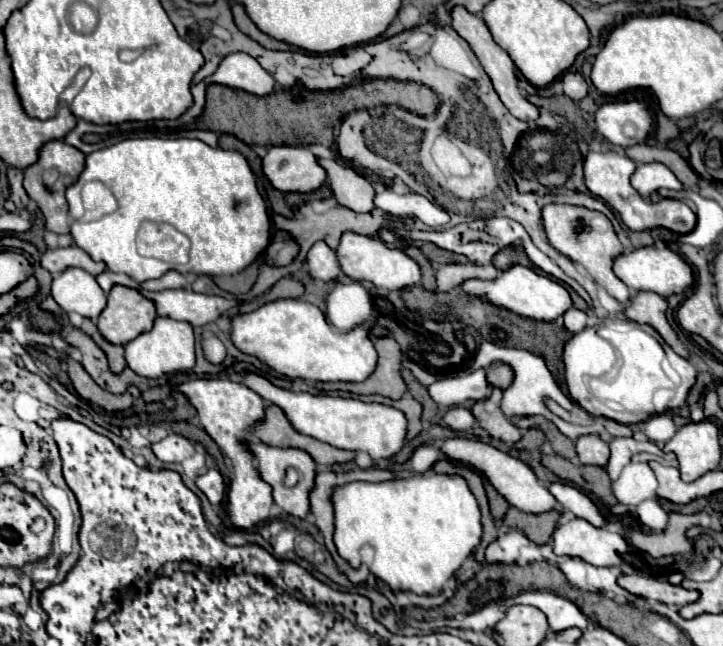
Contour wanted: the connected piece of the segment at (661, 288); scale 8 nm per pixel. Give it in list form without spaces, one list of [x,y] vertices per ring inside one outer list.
[[[646,246],[646,248],[636,248],[632,252],[622,252],[614,258],[614,274],[632,290],[632,292],[640,292],[640,290],[650,290],[656,292],[660,296],[670,296],[674,292],[684,292],[692,286],[692,268],[670,248],[654,248],[654,246]]]

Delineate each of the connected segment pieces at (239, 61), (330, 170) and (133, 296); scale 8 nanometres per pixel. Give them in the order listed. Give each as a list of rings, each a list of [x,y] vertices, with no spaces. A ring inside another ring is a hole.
[[[244,52],[228,54],[220,62],[218,70],[208,76],[208,84],[226,84],[256,96],[266,96],[276,88],[276,80],[252,56]]]
[[[316,158],[318,164],[326,170],[330,190],[334,194],[334,200],[340,206],[346,206],[354,212],[370,212],[374,208],[374,186],[368,178],[356,174],[350,166],[338,164],[334,160]]]
[[[116,286],[108,292],[108,304],[96,320],[100,334],[112,344],[128,344],[140,332],[152,328],[156,304],[134,288]]]

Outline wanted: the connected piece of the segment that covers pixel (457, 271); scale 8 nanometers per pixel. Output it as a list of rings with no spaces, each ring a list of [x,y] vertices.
[[[470,262],[468,264],[444,264],[436,272],[440,292],[448,292],[468,278],[494,280],[496,276],[498,276],[498,270],[492,264],[490,266],[478,266],[478,264],[470,264]]]

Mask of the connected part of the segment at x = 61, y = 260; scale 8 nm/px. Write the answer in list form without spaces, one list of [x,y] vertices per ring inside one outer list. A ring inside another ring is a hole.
[[[68,246],[68,248],[54,248],[54,250],[46,250],[40,258],[40,266],[46,268],[50,274],[60,274],[66,268],[78,266],[86,272],[90,272],[92,276],[98,276],[100,272],[104,272],[104,264],[94,262],[82,248],[76,246]]]

